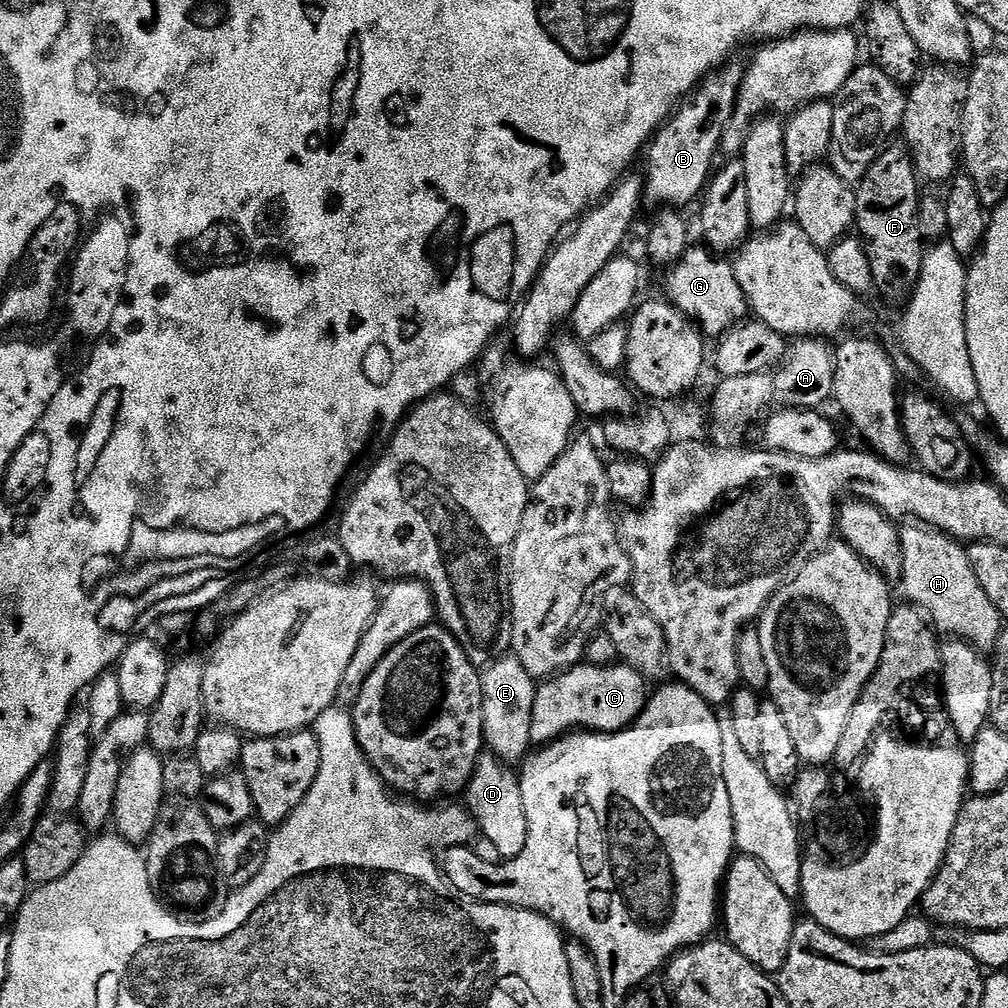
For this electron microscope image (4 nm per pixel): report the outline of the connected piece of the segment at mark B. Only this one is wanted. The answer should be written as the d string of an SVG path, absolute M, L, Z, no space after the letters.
M725 63L711 71L660 125L646 148L648 176L644 180L644 197L655 206L683 209L683 204L695 205L701 199L714 168L712 158L720 149L723 131L736 112L736 95L744 81L745 65Z

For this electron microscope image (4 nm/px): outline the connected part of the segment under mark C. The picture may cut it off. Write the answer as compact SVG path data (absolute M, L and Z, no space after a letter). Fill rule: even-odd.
M581 662L575 668L545 679L536 689L534 698L534 714L530 722L530 738L533 745L547 746L561 736L569 735L577 730L591 730L593 732L620 732L629 727L644 710L648 702L650 688L647 688L646 678L629 664L615 662L603 668L600 664Z

